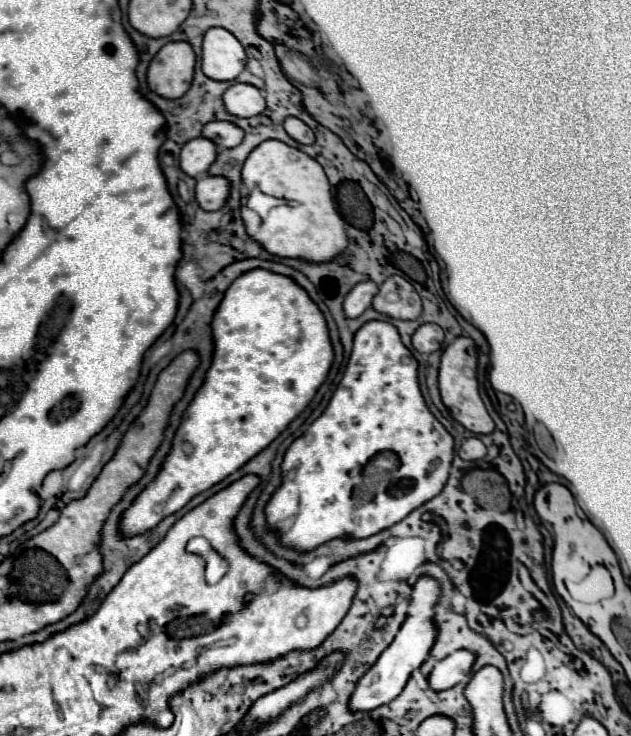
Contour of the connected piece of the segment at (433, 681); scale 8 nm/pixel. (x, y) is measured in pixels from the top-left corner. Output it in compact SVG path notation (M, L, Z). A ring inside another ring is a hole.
M457 650L449 654L445 660L437 662L427 676L427 686L433 692L441 692L453 688L459 682L465 682L465 676L471 674L471 666L475 656L469 650Z

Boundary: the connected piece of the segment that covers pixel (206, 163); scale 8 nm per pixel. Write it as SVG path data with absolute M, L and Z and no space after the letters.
M195 138L189 140L183 148L181 148L181 158L179 158L179 168L191 176L197 178L201 174L205 174L209 170L209 166L215 162L217 158L217 146L207 140L207 138Z

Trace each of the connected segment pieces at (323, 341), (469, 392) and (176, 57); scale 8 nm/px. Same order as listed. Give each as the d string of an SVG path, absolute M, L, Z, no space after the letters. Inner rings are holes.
M261 268L241 274L225 290L225 296L211 320L211 334L215 350L205 382L187 406L177 436L157 476L121 514L119 532L125 538L153 530L165 516L181 510L193 496L237 472L247 460L267 448L311 402L333 362L329 330L317 304L291 278Z
M459 336L453 344L443 350L441 364L439 364L439 394L441 402L449 408L453 420L457 420L465 430L473 434L491 434L495 430L493 420L489 418L477 390L477 352L473 348L473 340L469 336Z
M187 42L165 44L149 64L147 86L167 100L181 98L193 80L195 52Z

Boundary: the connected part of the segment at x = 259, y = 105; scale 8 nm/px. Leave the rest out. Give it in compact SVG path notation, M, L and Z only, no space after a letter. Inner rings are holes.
M235 82L225 90L223 106L231 116L251 118L265 112L265 98L255 86Z

